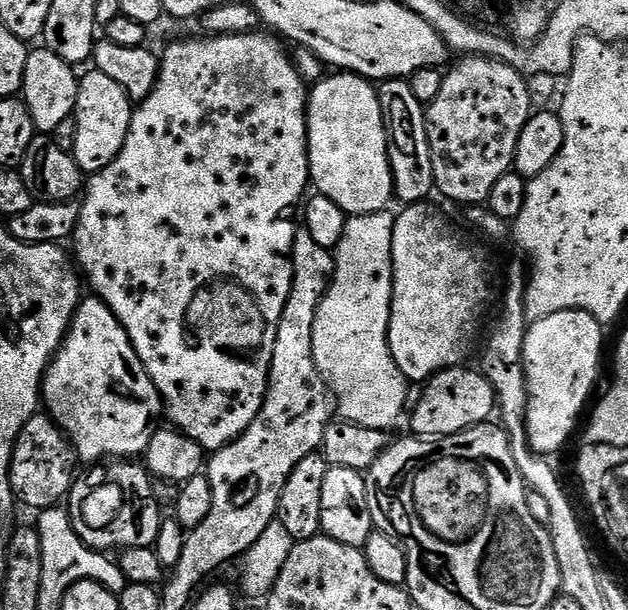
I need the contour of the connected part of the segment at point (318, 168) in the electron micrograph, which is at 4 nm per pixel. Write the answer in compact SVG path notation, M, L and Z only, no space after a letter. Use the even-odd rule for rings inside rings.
M337 71L311 85L308 93L308 174L311 187L319 195L330 198L330 202L338 202L349 217L382 212L389 207L388 203L393 203L388 132L384 129L380 93L373 81L353 72Z

